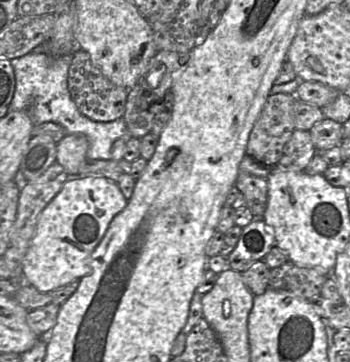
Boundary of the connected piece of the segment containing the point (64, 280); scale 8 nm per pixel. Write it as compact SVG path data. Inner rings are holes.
M93 175L69 177L38 216L34 237L21 262L25 282L41 293L51 293L90 274L91 254L104 237L112 219L125 208L126 204L127 199L115 181Z

